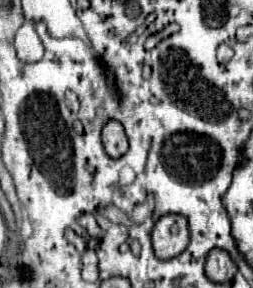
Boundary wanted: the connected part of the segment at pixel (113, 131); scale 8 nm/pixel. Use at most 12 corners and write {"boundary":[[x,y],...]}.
{"boundary":[[119,122],[103,126],[103,146],[111,158],[127,152],[127,136]]}

